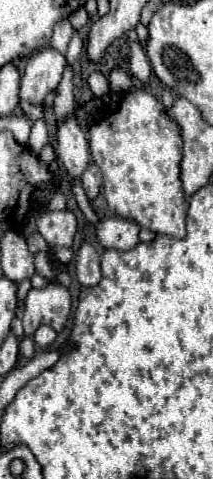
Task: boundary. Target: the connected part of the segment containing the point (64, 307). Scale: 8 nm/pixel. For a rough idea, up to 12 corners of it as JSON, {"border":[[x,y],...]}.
{"border":[[63,285],[31,289],[23,329],[49,325],[61,331],[71,313]]}

